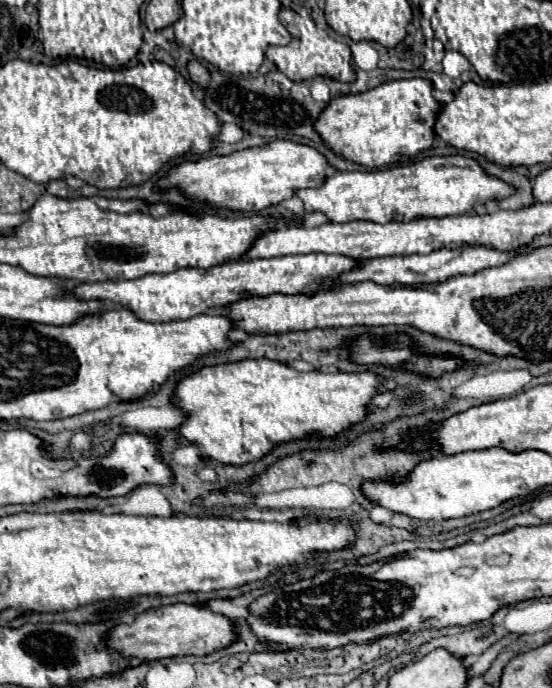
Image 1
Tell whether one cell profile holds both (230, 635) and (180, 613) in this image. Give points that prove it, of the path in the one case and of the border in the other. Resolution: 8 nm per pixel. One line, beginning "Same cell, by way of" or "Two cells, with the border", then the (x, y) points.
Same cell, by way of (227, 635)

